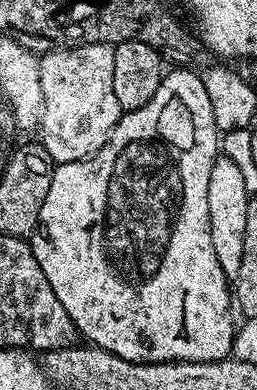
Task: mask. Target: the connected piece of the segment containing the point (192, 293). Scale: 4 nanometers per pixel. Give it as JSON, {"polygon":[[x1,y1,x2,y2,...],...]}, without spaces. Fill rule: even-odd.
{"polygon":[[194,70,170,71,163,75,160,86,156,94,152,94,150,101,140,106,140,110,132,110,119,118,108,142,95,156,55,167,52,186,48,186,44,206,40,206,38,225,34,227,28,240,32,254,36,254,36,262,40,262,40,270,44,270,44,278,48,278,48,286,56,290,60,306,68,310,68,318,72,318,79,333,83,337,86,335,85,339,91,345,98,345,134,363,168,363,179,360,206,363,229,357,234,350,236,323,230,317,232,288,222,272,220,262,216,262,216,250,212,246,212,230,208,218,208,178,220,155,220,133,212,114,212,102,208,98,205,79,201,75,197,76,194,73,197,71]]}

